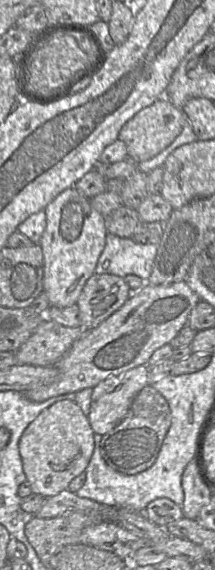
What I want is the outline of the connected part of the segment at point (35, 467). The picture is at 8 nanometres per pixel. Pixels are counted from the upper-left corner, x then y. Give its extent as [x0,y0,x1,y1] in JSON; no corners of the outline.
[19,399,94,498]

